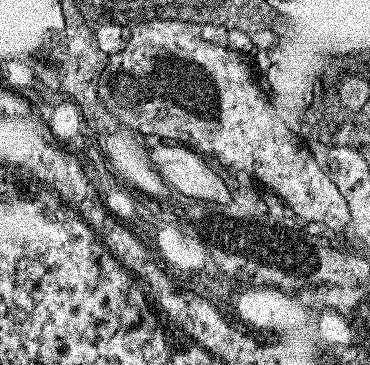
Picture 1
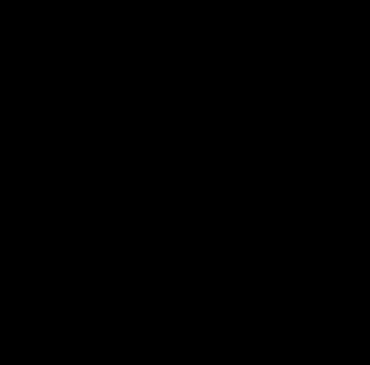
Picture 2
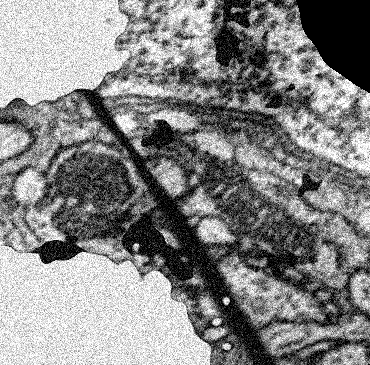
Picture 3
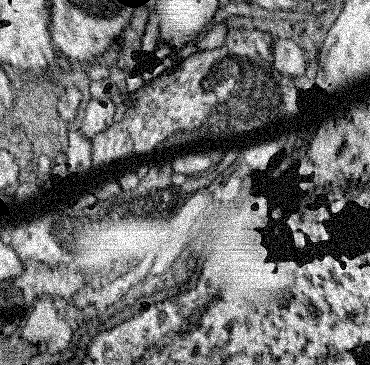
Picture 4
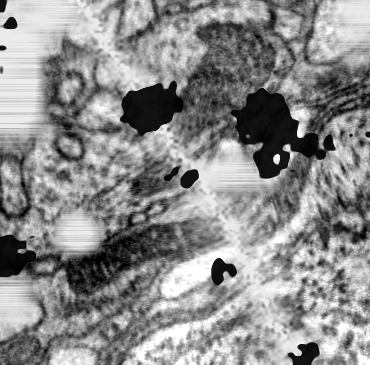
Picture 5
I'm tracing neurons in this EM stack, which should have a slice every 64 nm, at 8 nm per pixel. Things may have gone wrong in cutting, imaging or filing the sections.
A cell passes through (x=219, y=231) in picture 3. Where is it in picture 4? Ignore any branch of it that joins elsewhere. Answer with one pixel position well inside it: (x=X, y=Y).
(x=128, y=182)

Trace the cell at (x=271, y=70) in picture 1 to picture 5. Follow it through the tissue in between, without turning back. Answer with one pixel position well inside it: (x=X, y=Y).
(x=106, y=114)

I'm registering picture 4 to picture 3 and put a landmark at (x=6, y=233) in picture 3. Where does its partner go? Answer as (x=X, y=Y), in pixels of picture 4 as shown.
(x=251, y=7)

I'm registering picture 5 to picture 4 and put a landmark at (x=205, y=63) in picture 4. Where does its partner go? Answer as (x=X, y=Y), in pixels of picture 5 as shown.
(x=184, y=26)

